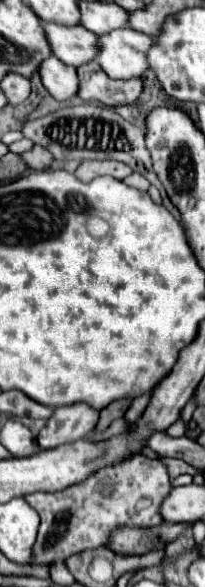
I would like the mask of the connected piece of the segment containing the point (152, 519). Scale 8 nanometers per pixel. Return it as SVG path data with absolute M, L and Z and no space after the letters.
M140 453L130 455L118 463L100 467L82 483L70 485L64 491L32 493L24 499L40 515L38 539L32 547L30 565L50 565L66 561L84 549L94 549L106 543L114 527L152 527L162 521L158 505L170 491L168 467L160 459L148 459Z

